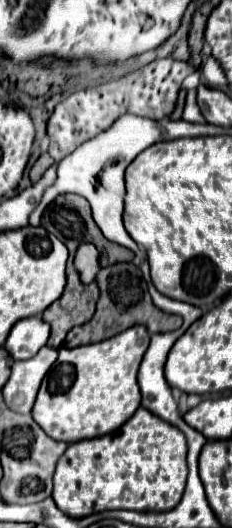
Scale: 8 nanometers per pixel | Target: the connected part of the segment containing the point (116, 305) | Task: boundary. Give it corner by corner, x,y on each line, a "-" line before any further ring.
82,243
78,247
74,265
76,265
76,271
80,273
80,279
98,283
100,299
98,299
98,307
96,307
94,317
88,323
84,323
82,327
74,327
74,329
68,331
66,341
64,341
66,347
98,343
98,341
104,341
104,339
110,339
110,337
122,333
126,327
132,327
132,325
144,325
150,333
174,331
182,325
180,315
164,313
164,311
154,307
154,303
148,295
146,281
142,279
142,271
134,263
116,263
116,265
110,265
110,267
102,267
98,249
92,243

